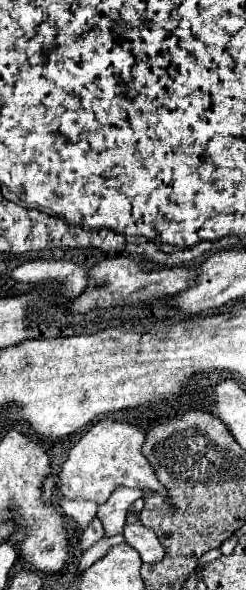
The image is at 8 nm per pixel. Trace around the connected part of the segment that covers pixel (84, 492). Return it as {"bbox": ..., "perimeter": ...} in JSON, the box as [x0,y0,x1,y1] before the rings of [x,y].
{"bbox":[58,419,166,503],"perimeter":[[[112,419],[96,423],[86,435],[82,435],[80,443],[70,449],[58,477],[58,491],[66,499],[90,499],[96,503],[106,501],[118,485],[138,487],[144,491],[156,489],[160,493],[166,493],[158,483],[154,471],[150,469],[146,457],[142,455],[142,443],[144,433],[136,425]]]}

